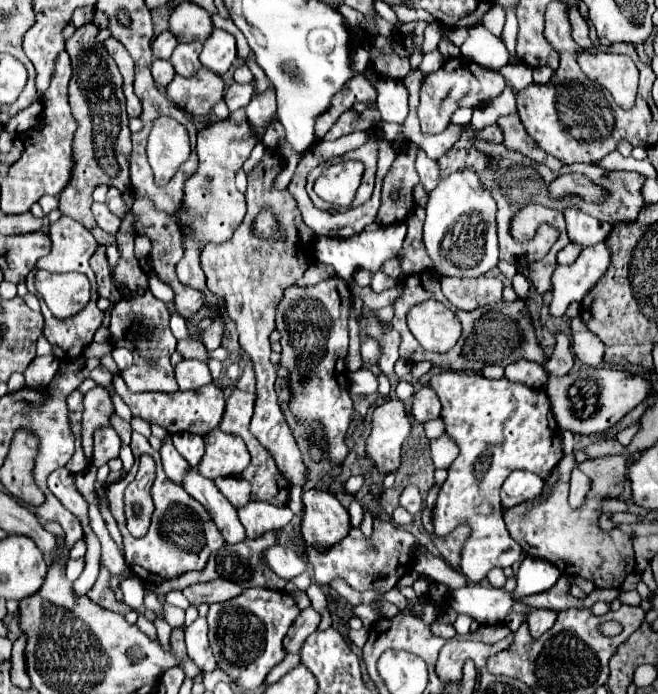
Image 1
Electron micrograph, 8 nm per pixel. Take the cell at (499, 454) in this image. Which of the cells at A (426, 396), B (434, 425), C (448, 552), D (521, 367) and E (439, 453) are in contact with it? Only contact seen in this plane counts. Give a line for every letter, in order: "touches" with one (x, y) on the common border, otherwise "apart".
A: touches (437, 397)
B: touches (443, 422)
C: touches (466, 540)
D: touches (523, 383)
E: touches (457, 447)

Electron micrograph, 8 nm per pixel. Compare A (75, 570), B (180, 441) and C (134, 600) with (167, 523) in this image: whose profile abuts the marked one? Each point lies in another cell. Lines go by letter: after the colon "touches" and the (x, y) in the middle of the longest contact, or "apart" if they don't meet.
A: apart
B: apart
C: touches (139, 579)

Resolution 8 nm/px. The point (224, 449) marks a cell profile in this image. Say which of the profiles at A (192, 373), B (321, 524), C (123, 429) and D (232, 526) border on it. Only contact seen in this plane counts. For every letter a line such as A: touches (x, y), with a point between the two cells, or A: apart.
A: apart
B: apart
C: apart
D: touches (204, 475)

